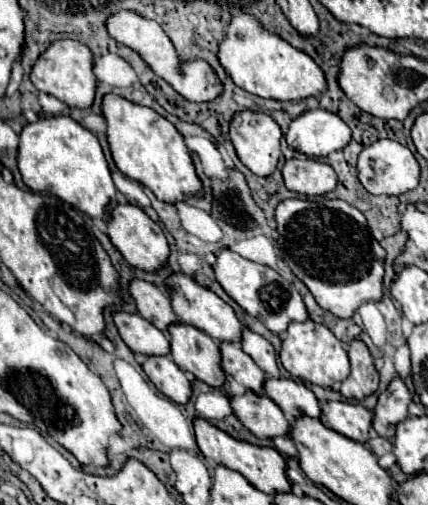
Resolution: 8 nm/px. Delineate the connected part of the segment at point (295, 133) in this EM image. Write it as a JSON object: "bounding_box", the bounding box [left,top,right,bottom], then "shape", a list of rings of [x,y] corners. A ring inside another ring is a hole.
{"bounding_box":[287,109,351,157],"shape":[[[311,109],[291,121],[287,145],[309,157],[327,157],[351,141],[349,125],[327,109]]]}

